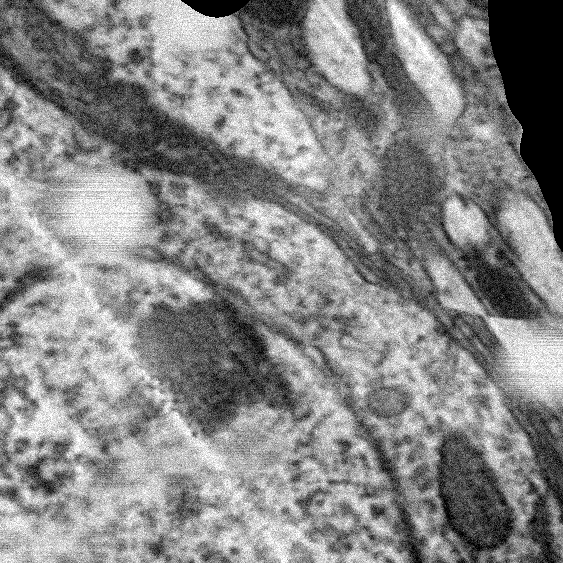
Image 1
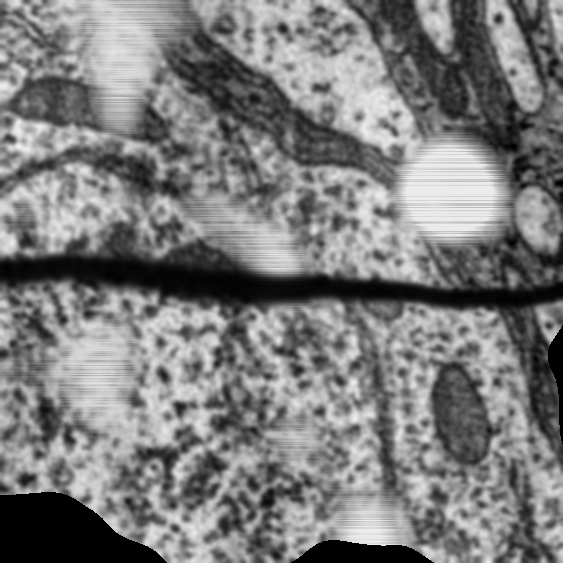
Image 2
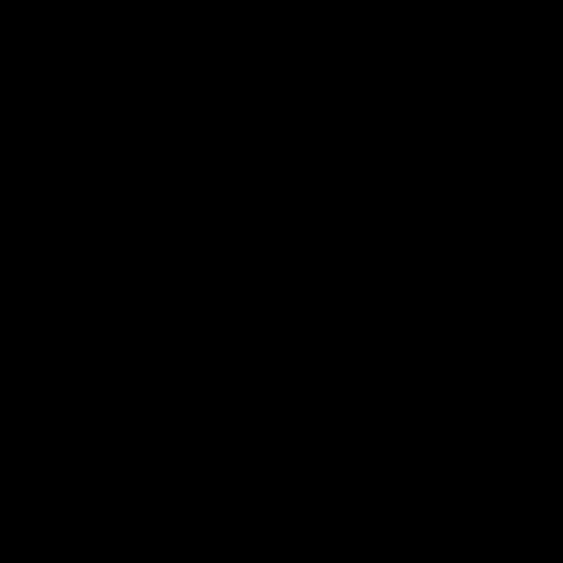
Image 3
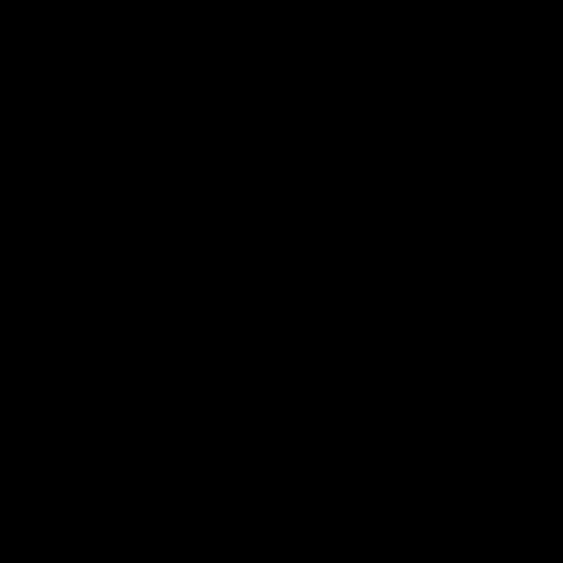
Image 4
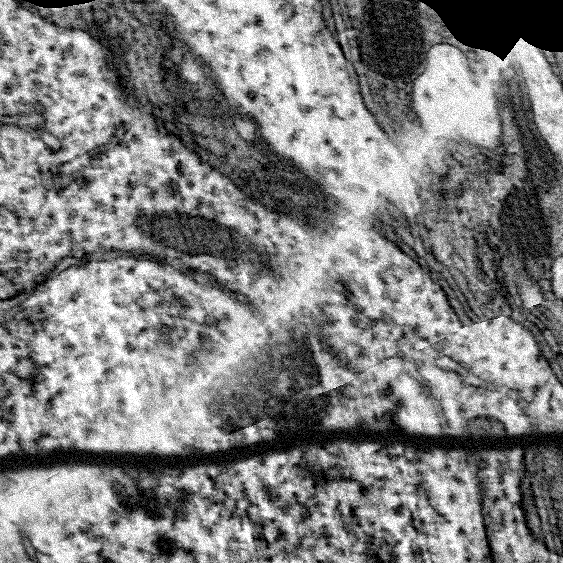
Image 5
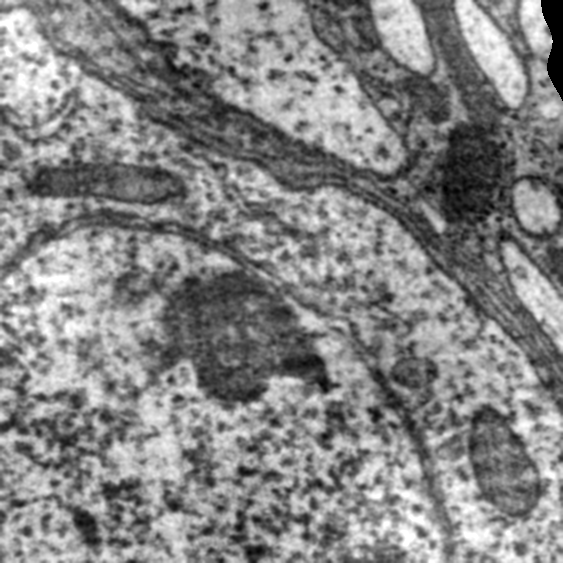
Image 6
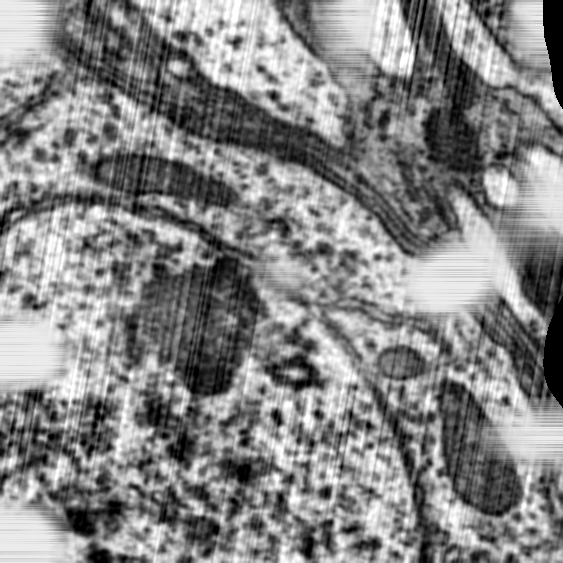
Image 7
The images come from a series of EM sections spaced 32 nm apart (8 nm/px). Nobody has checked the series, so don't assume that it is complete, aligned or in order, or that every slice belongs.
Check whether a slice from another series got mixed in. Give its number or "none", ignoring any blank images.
none

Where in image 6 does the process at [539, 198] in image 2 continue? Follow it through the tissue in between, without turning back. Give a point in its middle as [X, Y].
[537, 210]

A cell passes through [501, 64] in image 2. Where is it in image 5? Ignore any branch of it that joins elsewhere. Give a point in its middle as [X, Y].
[557, 121]

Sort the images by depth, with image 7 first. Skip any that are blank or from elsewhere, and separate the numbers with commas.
7, 5, 1, 6, 2

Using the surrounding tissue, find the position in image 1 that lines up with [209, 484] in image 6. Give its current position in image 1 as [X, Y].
[192, 532]

